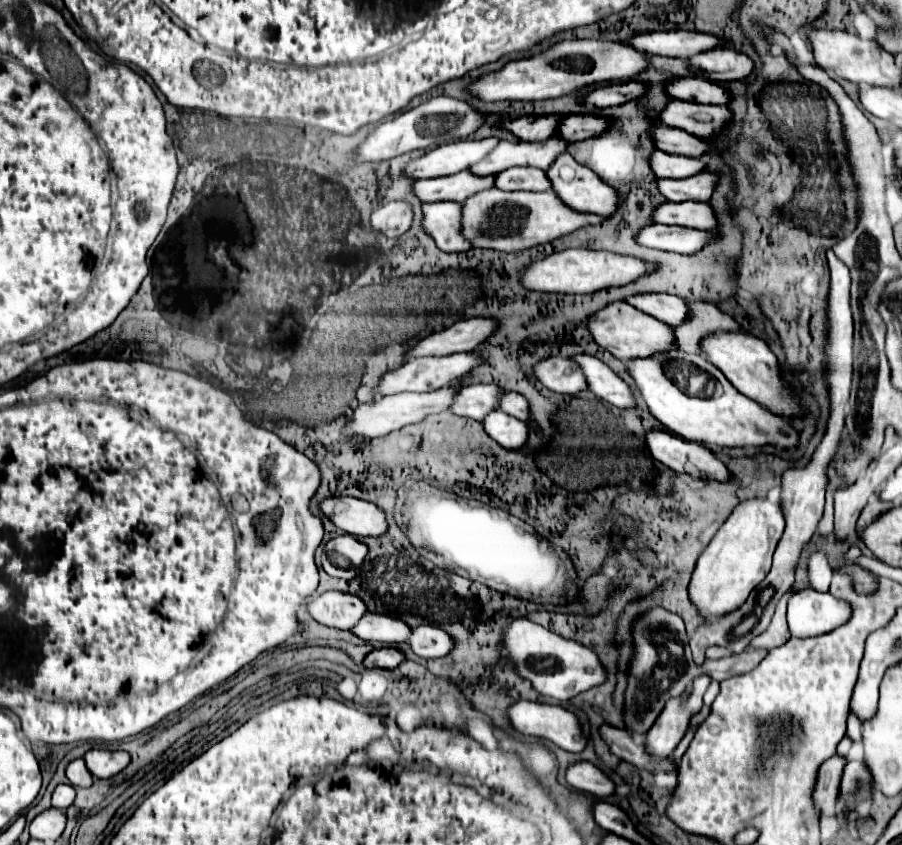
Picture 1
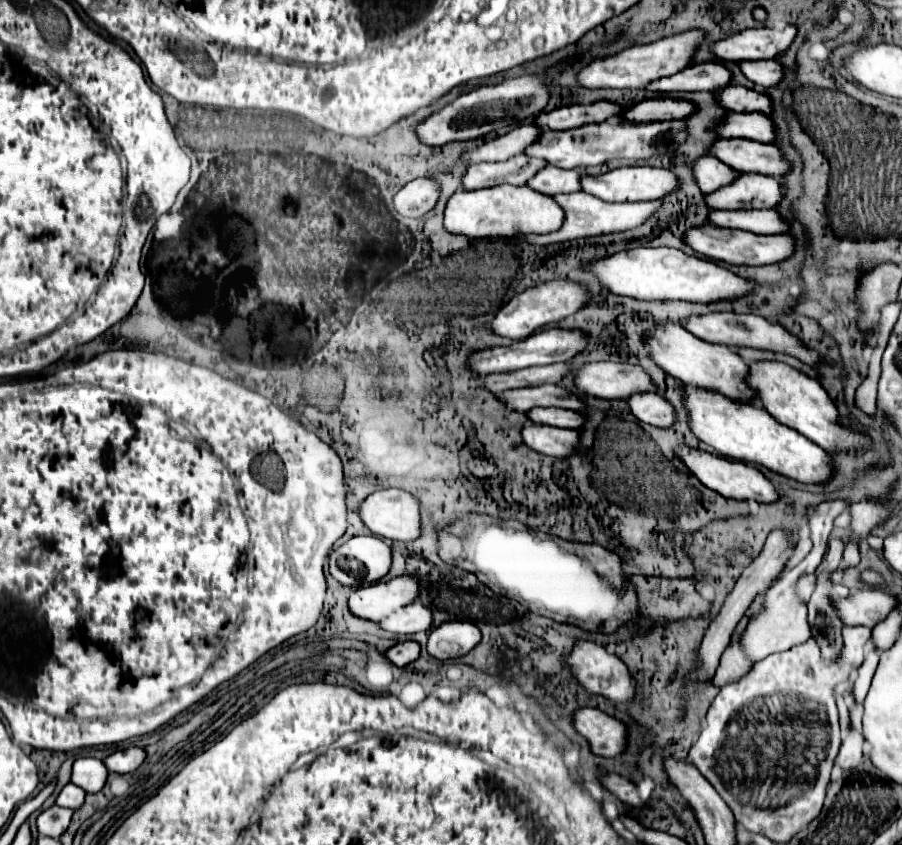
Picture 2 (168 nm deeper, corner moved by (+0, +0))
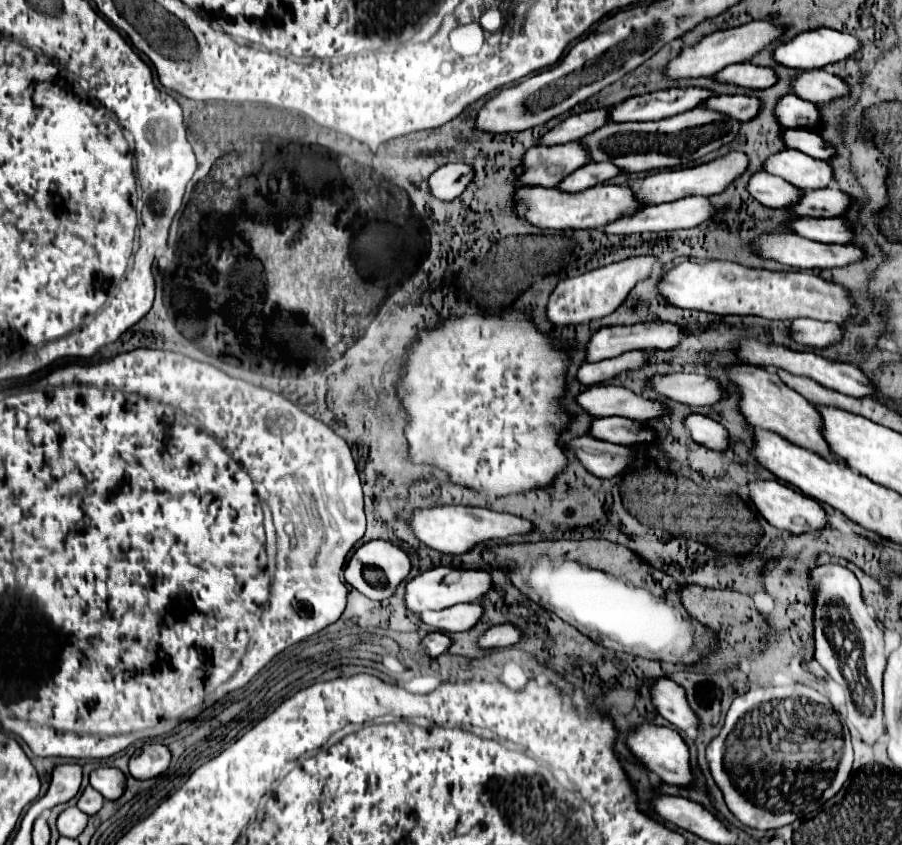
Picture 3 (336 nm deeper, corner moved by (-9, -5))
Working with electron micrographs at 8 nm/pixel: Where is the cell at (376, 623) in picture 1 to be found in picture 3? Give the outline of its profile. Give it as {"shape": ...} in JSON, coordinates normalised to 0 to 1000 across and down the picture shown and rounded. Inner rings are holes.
{"shape":[[[533,714],[522,716],[507,716],[500,721],[489,723],[471,723],[467,725],[467,733],[491,749],[507,749],[507,747],[520,747],[524,744],[538,725],[538,718]]]}

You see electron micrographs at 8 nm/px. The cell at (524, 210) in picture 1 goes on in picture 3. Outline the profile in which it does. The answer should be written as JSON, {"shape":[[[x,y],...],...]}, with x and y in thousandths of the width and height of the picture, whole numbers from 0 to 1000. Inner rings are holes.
{"shape":[[[759,233],[744,240],[720,243],[695,259],[684,259],[669,269],[671,276],[715,276],[715,273],[748,273],[773,269],[788,259],[799,245],[790,243],[784,233]]]}

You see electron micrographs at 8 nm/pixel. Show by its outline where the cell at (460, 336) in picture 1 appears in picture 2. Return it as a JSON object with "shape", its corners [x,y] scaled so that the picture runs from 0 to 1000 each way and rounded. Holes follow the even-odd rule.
{"shape":[[[612,331],[592,341],[581,343],[579,348],[570,350],[550,374],[548,379],[539,386],[539,393],[563,400],[563,402],[579,402],[585,400],[594,388],[603,386],[603,383],[612,383],[619,381],[632,372],[636,372],[636,367],[645,364],[647,357],[652,353],[652,343],[650,338],[643,338],[639,334],[632,331]]]}

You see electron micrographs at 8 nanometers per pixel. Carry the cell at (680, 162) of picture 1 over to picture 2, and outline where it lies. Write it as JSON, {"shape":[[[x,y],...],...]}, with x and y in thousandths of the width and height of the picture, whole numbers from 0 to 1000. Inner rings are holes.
{"shape":[[[787,185],[772,187],[765,194],[765,199],[767,199],[769,213],[778,227],[794,225],[796,220],[803,220],[805,215],[809,215],[809,211],[814,211],[814,206],[818,206],[803,192],[796,192],[794,187],[787,187]]]}

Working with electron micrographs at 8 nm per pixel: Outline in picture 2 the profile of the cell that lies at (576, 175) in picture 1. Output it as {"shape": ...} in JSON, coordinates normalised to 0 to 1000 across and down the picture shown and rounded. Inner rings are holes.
{"shape":[[[698,196],[698,199],[683,199],[667,208],[643,208],[643,220],[647,227],[659,230],[670,239],[712,239],[712,237],[729,237],[734,230],[749,225],[747,206],[743,201],[718,199],[718,196]]]}

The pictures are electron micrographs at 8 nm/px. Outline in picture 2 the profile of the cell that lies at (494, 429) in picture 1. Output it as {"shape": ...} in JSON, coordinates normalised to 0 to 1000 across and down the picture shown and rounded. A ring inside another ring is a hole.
{"shape":[[[583,502],[576,509],[579,523],[605,540],[627,542],[641,530],[641,511],[632,507],[616,507],[603,502]]]}

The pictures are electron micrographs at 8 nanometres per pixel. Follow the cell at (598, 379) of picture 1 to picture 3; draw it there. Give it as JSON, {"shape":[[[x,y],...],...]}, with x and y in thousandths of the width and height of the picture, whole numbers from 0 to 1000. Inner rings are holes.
{"shape":[[[768,489],[768,491],[764,491],[759,496],[759,503],[762,503],[766,517],[773,524],[777,524],[777,527],[782,527],[782,529],[786,529],[790,534],[797,534],[797,536],[808,534],[810,520],[808,520],[806,508],[799,501],[786,496],[786,493]]]}

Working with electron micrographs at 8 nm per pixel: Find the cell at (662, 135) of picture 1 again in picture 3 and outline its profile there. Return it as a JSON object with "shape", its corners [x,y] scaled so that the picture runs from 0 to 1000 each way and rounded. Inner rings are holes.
{"shape":[[[870,176],[853,186],[848,193],[848,202],[859,205],[866,212],[892,226],[915,224],[926,214],[924,198],[917,191],[901,188],[881,176]]]}

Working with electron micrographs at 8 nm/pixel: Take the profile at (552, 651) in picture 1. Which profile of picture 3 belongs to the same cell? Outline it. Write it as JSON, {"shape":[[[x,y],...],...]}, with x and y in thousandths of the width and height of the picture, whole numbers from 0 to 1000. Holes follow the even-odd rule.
{"shape":[[[728,804],[722,813],[722,825],[728,841],[751,863],[762,865],[775,860],[775,849],[764,837],[762,818],[755,811],[746,808],[744,804]]]}

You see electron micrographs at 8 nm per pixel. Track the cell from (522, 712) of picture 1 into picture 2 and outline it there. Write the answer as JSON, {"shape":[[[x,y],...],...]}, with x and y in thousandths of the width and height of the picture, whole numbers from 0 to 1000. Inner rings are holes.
{"shape":[[[641,838],[632,854],[636,864],[650,873],[656,892],[685,895],[692,888],[692,857],[672,847],[661,838]]]}

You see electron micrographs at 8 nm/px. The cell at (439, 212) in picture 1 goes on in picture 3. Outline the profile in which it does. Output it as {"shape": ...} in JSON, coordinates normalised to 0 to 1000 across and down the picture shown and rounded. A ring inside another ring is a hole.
{"shape":[[[664,217],[655,224],[642,226],[642,228],[624,228],[620,224],[604,224],[604,221],[589,221],[575,226],[571,231],[573,238],[573,254],[582,257],[589,266],[595,269],[609,269],[609,271],[655,271],[655,269],[671,269],[688,257],[700,254],[702,250],[708,250],[715,245],[715,240],[708,240],[700,221],[691,219],[671,219]]]}

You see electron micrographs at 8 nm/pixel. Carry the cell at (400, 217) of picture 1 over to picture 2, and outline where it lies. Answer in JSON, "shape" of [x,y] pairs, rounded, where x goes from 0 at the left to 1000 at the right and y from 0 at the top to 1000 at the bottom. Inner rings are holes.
{"shape":[[[461,211],[441,225],[437,232],[437,249],[443,256],[466,258],[481,246],[486,237],[486,220],[475,211]]]}

